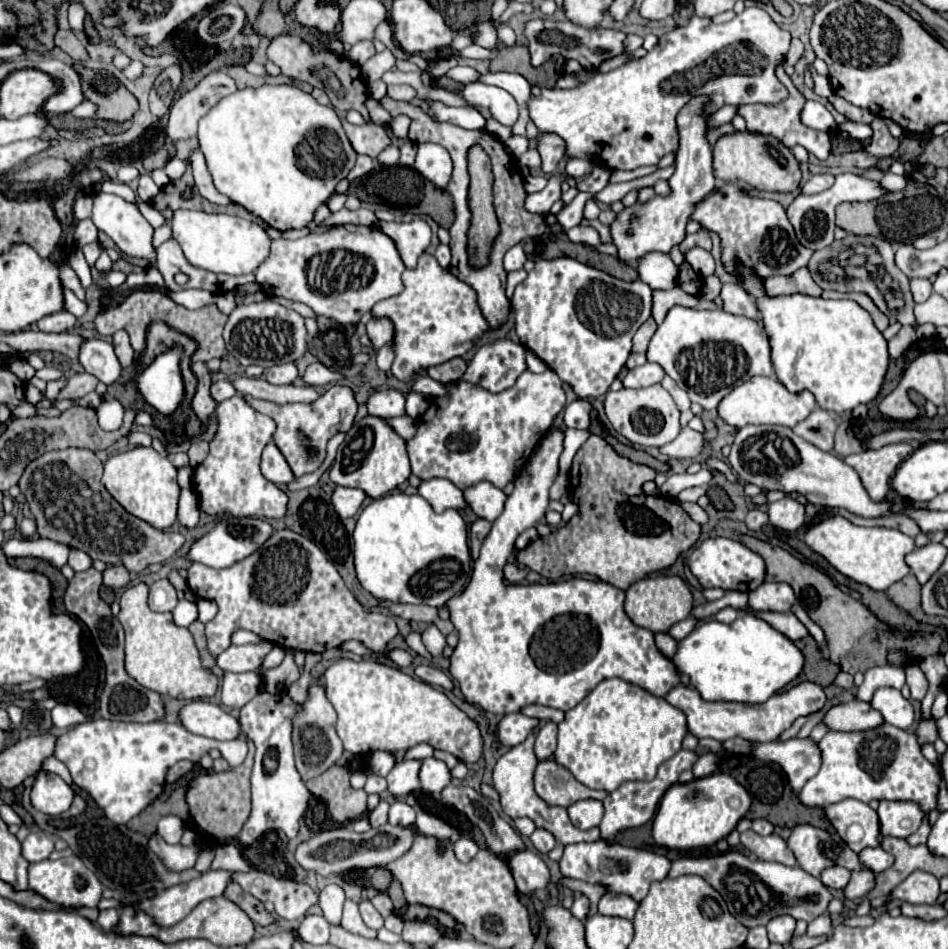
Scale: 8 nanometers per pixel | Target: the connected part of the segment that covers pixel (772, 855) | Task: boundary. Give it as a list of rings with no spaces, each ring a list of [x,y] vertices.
[[[747,830],[741,834],[741,844],[757,854],[759,860],[767,860],[767,862],[779,862],[785,866],[797,866],[795,854],[789,850],[787,842],[777,836],[777,834],[769,834],[769,836],[759,836],[753,830]]]

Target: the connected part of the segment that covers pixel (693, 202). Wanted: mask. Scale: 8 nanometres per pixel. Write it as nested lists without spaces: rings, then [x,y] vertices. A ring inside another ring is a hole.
[[[693,98],[677,116],[679,126],[679,150],[675,160],[675,174],[669,180],[671,192],[667,196],[653,196],[649,202],[637,202],[623,212],[609,224],[611,240],[617,248],[617,256],[621,262],[637,264],[649,252],[663,252],[669,254],[673,246],[679,246],[687,236],[687,224],[691,214],[697,210],[697,204],[705,200],[707,194],[715,188],[715,176],[711,168],[711,146],[705,138],[705,118],[701,116],[701,106],[707,98]]]

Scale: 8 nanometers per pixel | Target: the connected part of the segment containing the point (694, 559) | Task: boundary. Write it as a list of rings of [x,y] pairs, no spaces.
[[[707,538],[703,540],[689,558],[691,574],[699,580],[703,588],[723,588],[723,590],[741,590],[751,592],[765,580],[765,562],[759,554],[751,552],[745,544],[729,538]]]

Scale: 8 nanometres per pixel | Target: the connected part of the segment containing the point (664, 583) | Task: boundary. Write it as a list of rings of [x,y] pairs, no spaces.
[[[649,576],[629,586],[625,598],[625,612],[641,628],[651,630],[653,634],[669,634],[671,626],[689,618],[693,610],[693,596],[687,584],[679,576]]]

